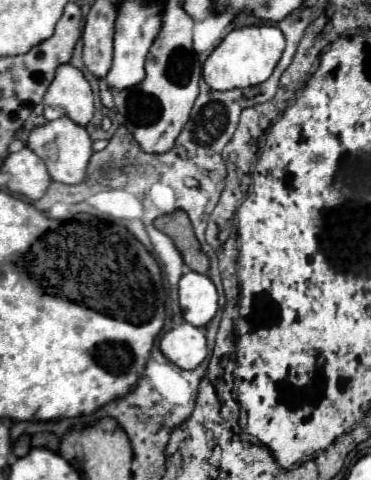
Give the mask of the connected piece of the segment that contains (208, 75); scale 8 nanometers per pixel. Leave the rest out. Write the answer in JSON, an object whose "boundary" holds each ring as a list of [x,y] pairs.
{"boundary":[[[248,25],[230,31],[224,41],[212,51],[212,55],[204,61],[202,77],[214,91],[228,91],[228,89],[244,89],[252,85],[264,83],[276,63],[280,61],[280,55],[284,51],[284,35],[276,25]]]}

